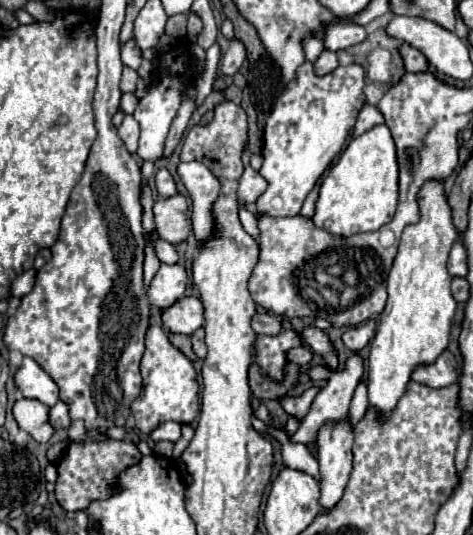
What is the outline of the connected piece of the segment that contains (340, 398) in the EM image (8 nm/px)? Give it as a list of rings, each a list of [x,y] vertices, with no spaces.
[[[353,352],[345,360],[345,368],[335,370],[331,374],[327,386],[315,396],[311,410],[303,418],[303,424],[289,440],[309,444],[317,438],[317,428],[323,422],[345,418],[349,412],[349,402],[353,398],[353,392],[357,388],[357,382],[361,380],[363,372],[365,372],[363,356],[359,352]]]

